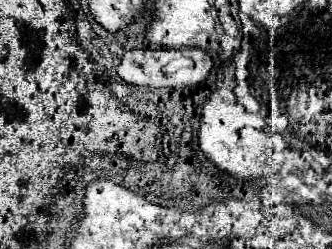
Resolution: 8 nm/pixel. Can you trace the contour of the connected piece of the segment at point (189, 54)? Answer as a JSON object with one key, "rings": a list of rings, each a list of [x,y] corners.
{"rings":[[[136,49],[126,51],[118,67],[122,81],[152,89],[180,89],[202,83],[212,69],[212,59],[202,49]]]}

